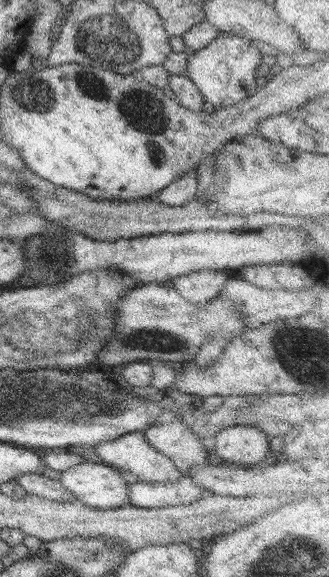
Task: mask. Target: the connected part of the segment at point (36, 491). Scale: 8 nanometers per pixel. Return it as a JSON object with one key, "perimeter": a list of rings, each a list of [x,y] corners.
{"perimeter":[[[22,474],[16,479],[17,484],[25,490],[26,494],[35,495],[37,497],[54,500],[55,502],[71,502],[76,497],[69,494],[65,488],[61,487],[56,479],[49,479],[42,474]]]}

